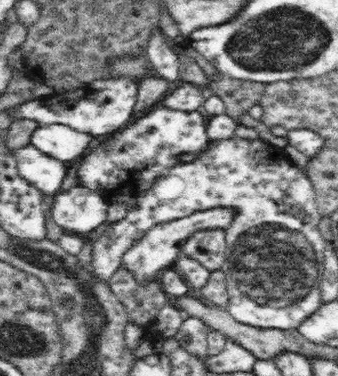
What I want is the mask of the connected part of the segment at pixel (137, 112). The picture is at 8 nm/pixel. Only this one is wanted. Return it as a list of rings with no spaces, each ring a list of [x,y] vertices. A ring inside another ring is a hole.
[[[154,76],[143,80],[141,84],[138,84],[138,88],[139,91],[136,104],[133,108],[133,114],[129,118],[129,122],[120,129],[132,125],[138,118],[148,114],[149,110],[156,108],[161,100],[165,98],[165,93],[169,90],[169,82],[163,78]]]

